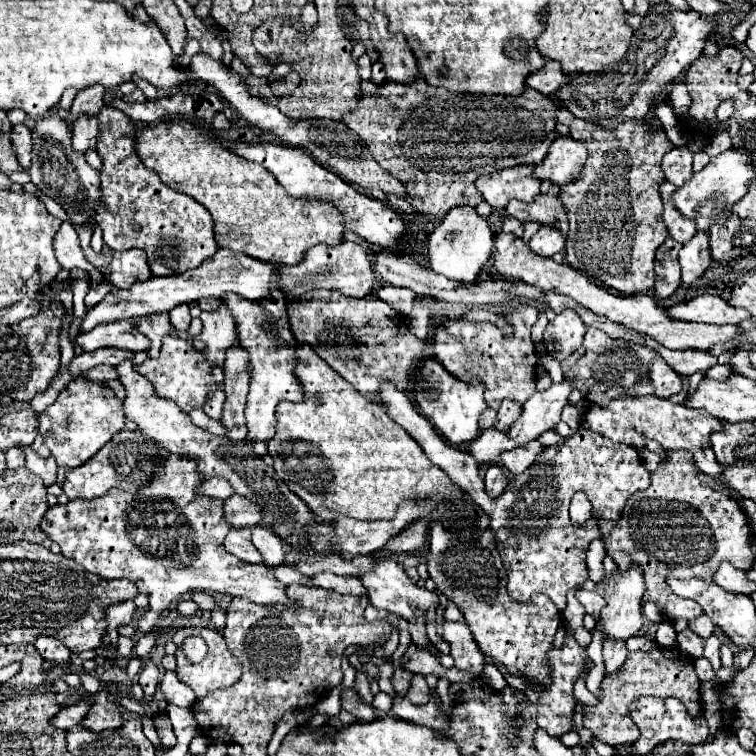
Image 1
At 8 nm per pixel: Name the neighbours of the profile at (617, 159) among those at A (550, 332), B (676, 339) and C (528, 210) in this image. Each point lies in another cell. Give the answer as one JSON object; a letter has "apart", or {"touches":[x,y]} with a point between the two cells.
{"A":"apart","B":{"touches":[599,283]},"C":{"touches":[566,211]}}

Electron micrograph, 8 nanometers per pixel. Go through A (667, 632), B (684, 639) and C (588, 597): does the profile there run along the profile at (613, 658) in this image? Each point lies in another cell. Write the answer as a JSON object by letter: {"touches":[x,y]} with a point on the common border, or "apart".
{"A":"apart","B":"apart","C":"apart"}

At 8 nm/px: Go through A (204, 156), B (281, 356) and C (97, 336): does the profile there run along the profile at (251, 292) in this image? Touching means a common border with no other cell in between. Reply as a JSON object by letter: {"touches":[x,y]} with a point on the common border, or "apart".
{"A":{"touches":[249,255]},"B":{"touches":[235,294]},"C":{"touches":[106,323]}}

